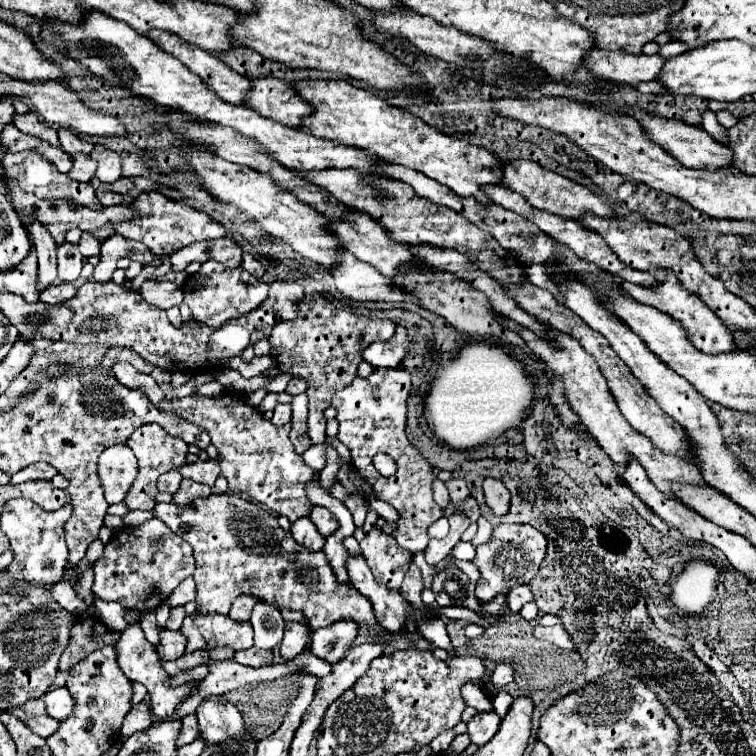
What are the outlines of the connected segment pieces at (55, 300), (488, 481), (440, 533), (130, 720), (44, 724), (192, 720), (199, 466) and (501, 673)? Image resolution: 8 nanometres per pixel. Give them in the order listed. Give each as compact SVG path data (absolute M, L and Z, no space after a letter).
M55 282L51 284L47 290L41 292L41 300L43 302L49 302L49 304L61 304L65 300L71 300L77 296L77 282L69 282L69 284L63 284L63 282Z
M485 478L483 490L485 490L485 502L487 502L487 506L497 516L503 516L503 514L509 512L509 490L507 490L507 486L501 480L497 480L497 478Z
M445 516L439 518L437 522L433 522L433 524L429 526L429 536L431 536L431 538L445 538L447 532L449 532L449 522L447 522Z
M145 702L135 704L131 708L131 712L125 716L125 722L123 722L123 728L121 728L121 740L127 740L135 732L147 730L151 726L151 722L153 722L153 716L151 716L149 704L145 704Z
M45 714L45 716L35 716L35 718L25 718L23 724L25 724L33 734L47 738L47 736L51 736L51 732L57 728L59 722Z
M195 714L185 716L181 722L183 722L183 728L181 728L181 736L177 740L177 746L191 744L193 740L199 738L199 724L197 724L197 716Z
M197 460L195 464L185 464L179 468L183 478L191 478L195 482L207 484L209 478L215 474L215 466L217 466L217 476L219 476L219 462L217 460Z
M499 664L493 670L489 682L483 686L483 692L487 694L487 698L493 698L499 688L503 688L505 684L511 684L511 682L513 682L513 668L509 664Z

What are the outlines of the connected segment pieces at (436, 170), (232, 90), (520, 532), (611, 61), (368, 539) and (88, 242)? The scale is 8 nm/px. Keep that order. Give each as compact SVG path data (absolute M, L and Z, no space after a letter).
M303 80L297 82L295 88L301 92L303 100L309 100L315 108L315 114L307 120L307 128L313 136L353 144L355 148L363 148L381 160L423 172L453 190L457 196L471 196L479 204L491 204L481 188L487 184L501 184L503 162L483 146L445 136L407 110L393 108L379 96L359 90L345 80Z
M153 30L147 34L155 44L159 44L165 52L181 60L193 74L201 76L209 88L221 96L221 100L231 104L245 104L245 94L251 90L251 80L241 76L239 72L231 70L223 60L215 58L213 54L193 46L193 44L171 44L167 40L165 30Z
M499 524L497 528L493 528L491 540L477 546L477 554L473 558L473 564L479 568L481 574L477 582L477 598L481 602L489 602L497 594L509 592L509 588L527 584L527 580L531 580L539 572L545 550L547 538L529 524Z
M593 50L585 60L587 68L595 76L601 76L619 84L629 84L629 86L657 80L665 62L667 58L659 54L645 56L645 54L605 52L605 50Z
M371 528L367 532L361 540L361 552L379 584L389 584L389 588L397 590L401 588L413 558L411 552L397 546L393 536L383 534L379 528Z
M85 232L81 236L81 242L79 242L79 250L85 258L89 256L99 256L99 248L101 248L101 240L97 240L95 236L89 236L89 232Z

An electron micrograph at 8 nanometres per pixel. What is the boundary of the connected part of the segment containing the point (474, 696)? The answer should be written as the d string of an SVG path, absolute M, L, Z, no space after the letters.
M467 682L461 686L461 696L465 700L467 706L475 708L477 712L489 712L493 710L491 700L485 700L485 694L481 692L481 688L477 686L477 682Z

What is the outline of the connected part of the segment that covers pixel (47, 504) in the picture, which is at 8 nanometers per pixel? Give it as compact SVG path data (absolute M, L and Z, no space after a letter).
M33 480L33 482L25 482L21 486L23 486L21 494L31 498L35 504L39 504L45 510L57 510L67 502L65 492L55 488L49 480Z

